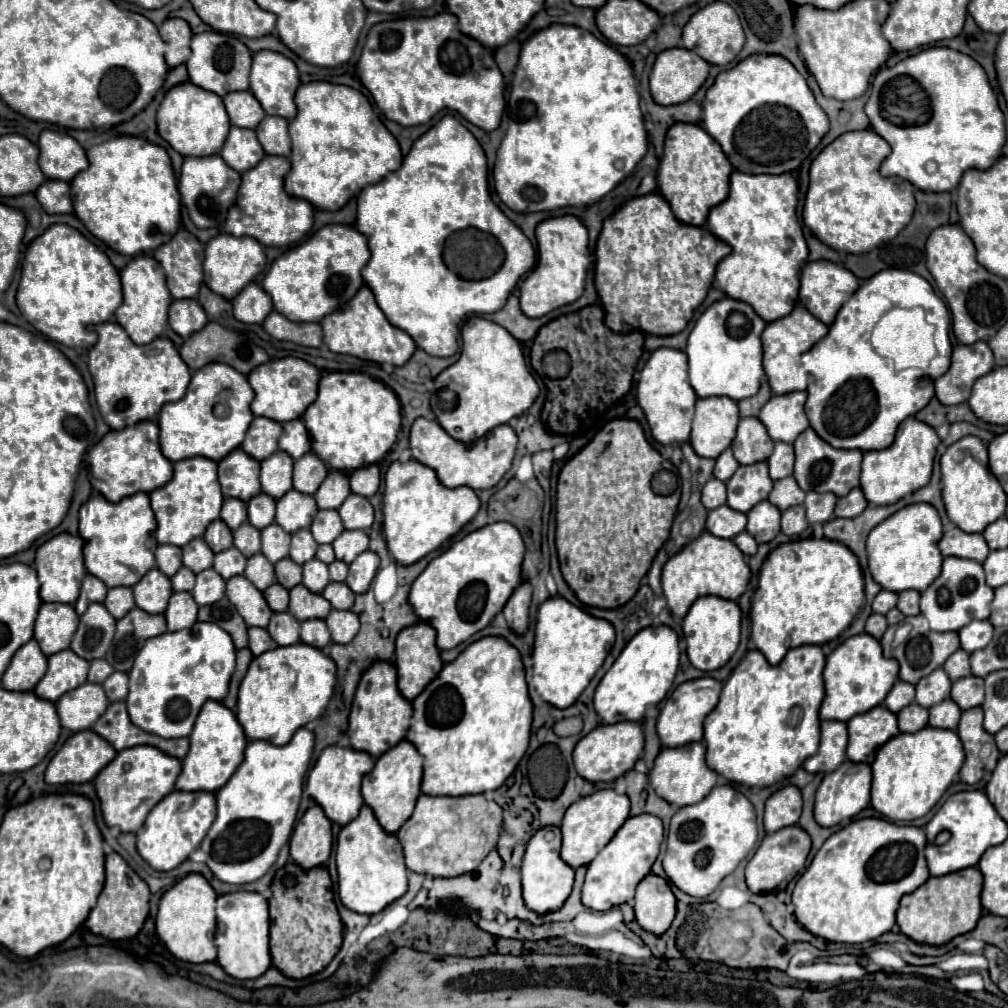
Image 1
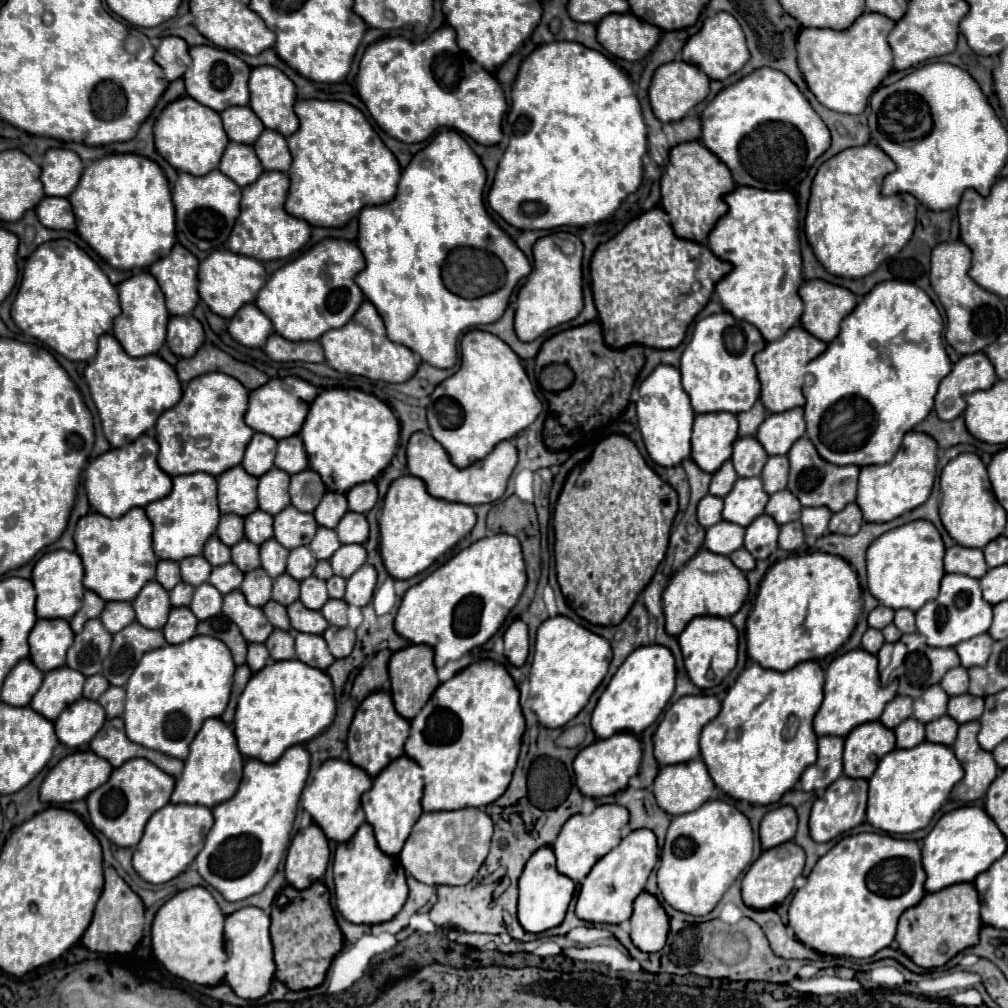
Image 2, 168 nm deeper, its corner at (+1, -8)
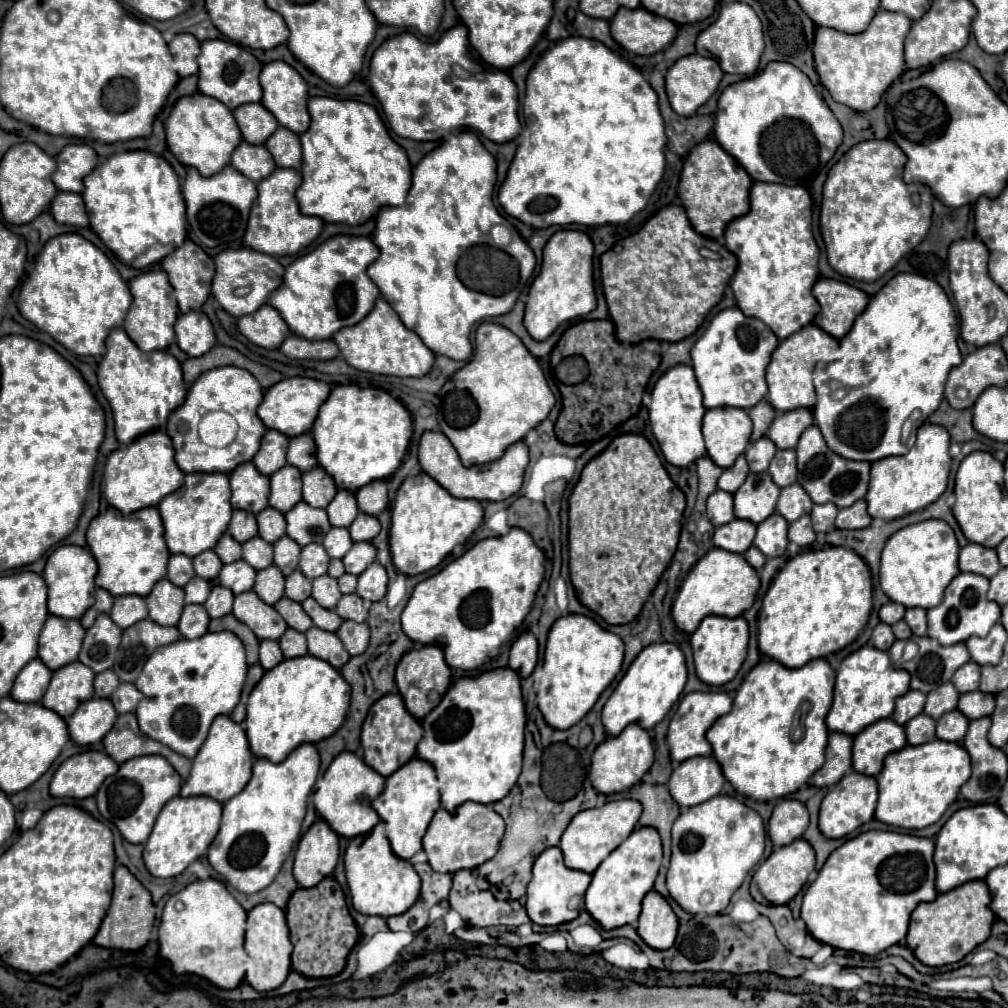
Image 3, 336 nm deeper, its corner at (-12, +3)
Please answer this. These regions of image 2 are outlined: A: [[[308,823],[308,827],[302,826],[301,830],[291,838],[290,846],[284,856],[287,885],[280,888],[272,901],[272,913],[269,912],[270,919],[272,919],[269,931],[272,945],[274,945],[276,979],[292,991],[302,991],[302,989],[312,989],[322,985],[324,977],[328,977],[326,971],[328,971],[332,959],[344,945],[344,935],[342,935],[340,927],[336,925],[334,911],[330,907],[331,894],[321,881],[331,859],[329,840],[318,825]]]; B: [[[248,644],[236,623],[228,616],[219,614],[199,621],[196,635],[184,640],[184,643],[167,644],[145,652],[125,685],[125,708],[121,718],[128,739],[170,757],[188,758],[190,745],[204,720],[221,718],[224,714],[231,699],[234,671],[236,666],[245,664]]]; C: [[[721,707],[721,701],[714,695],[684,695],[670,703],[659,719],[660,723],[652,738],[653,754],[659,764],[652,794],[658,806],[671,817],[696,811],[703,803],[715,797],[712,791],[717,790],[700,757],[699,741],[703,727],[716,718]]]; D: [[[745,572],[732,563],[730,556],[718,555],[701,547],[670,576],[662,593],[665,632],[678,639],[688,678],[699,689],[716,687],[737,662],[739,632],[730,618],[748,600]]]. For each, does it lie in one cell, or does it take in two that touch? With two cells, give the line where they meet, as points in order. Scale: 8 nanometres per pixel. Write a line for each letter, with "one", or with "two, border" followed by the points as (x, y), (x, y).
A: two, border (320, 880), (312, 882), (306, 888), (295, 888), (291, 884), (287, 884)
B: two, border (196, 634), (208, 634), (222, 641), (227, 646), (236, 665)
C: two, border (699, 757), (686, 762), (675, 762), (659, 766)
D: two, border (729, 618), (709, 614), (697, 615), (677, 637)

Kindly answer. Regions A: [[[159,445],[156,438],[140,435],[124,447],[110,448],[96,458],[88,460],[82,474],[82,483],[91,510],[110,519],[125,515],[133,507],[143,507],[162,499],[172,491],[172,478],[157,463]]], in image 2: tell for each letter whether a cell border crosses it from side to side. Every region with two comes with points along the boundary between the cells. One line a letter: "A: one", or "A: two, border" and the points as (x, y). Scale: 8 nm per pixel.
A: one

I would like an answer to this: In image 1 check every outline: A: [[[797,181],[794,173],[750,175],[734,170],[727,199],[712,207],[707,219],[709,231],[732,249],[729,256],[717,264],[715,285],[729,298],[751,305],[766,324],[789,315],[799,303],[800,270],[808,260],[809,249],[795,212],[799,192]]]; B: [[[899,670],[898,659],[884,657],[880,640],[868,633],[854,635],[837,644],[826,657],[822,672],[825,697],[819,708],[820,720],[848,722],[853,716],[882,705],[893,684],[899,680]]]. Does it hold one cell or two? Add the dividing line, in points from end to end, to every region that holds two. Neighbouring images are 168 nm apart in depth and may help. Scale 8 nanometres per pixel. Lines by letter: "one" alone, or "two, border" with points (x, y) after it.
A: one
B: one

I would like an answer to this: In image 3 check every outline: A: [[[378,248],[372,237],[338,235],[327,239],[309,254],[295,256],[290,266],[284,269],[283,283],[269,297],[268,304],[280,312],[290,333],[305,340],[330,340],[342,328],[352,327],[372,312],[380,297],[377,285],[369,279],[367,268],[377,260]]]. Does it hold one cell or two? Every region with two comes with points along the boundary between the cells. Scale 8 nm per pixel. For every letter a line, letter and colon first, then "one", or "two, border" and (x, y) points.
A: one

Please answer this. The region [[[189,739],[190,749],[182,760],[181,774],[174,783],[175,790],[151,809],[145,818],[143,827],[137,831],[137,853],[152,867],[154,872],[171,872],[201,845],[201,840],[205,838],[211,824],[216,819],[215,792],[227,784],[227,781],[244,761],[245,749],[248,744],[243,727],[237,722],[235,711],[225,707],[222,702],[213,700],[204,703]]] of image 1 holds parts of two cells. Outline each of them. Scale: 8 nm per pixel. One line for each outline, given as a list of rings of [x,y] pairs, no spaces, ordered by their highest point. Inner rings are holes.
[[[209,700],[200,710],[189,739],[190,749],[182,760],[181,774],[174,783],[175,790],[210,791],[215,794],[244,761],[248,740],[243,727],[237,722],[234,710],[228,709],[222,702]]]
[[[172,791],[151,809],[143,827],[137,831],[137,853],[154,872],[171,872],[198,849],[216,813],[216,797],[210,791]]]

